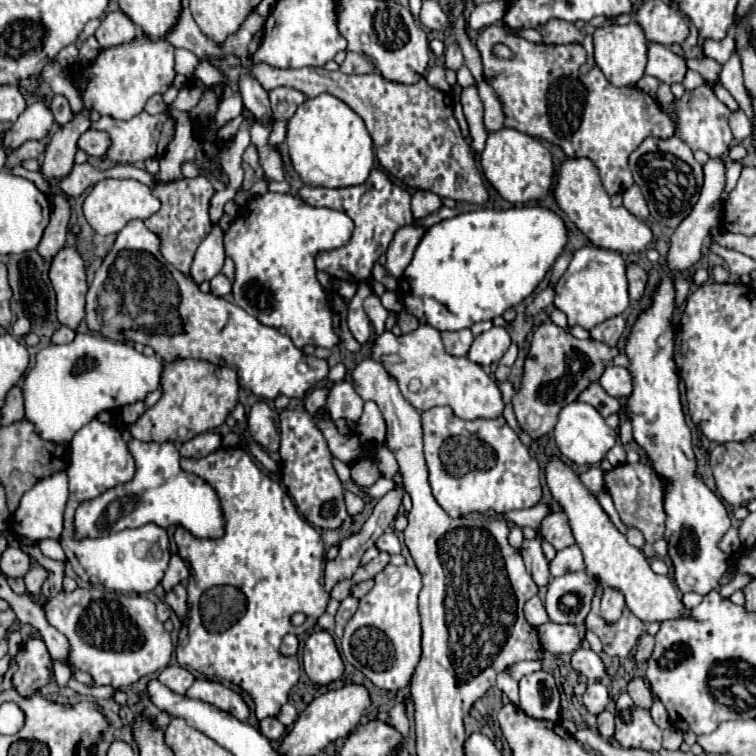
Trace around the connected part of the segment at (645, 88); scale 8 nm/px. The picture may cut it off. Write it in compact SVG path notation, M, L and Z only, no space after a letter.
M643 75L643 77L637 81L637 89L641 89L643 93L647 93L647 95L651 95L651 97L655 97L657 87L659 87L659 81L657 81L655 77L651 77L651 75Z

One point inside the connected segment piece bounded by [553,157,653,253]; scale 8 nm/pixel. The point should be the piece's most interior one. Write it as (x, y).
(578, 191)

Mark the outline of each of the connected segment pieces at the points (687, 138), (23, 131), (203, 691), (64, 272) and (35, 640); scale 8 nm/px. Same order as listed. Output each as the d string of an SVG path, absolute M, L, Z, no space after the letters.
M701 85L693 91L687 91L681 99L675 99L673 111L675 111L675 135L679 139L683 139L693 151L701 149L701 151L709 153L709 157L725 155L725 151L729 149L729 143L733 139L729 123L727 123L729 109L725 107L725 103L721 103L715 97L715 93L709 85Z
M43 99L31 103L3 135L3 149L15 149L29 139L45 139L53 127L53 113Z
M197 679L185 693L189 699L199 699L205 703L211 703L223 711L231 711L241 721L247 721L249 717L249 707L243 701L239 693L233 689L221 685L219 681L209 681L209 679Z
M75 247L61 249L49 263L49 279L57 293L59 321L71 329L77 329L85 317L85 263Z
M29 635L23 649L17 651L15 661L17 671L13 673L11 683L21 697L39 695L41 689L53 681L53 659L41 637Z

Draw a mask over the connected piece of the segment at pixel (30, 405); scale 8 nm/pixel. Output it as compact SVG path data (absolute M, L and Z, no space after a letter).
M77 333L75 341L69 345L49 345L41 349L35 357L35 367L25 377L23 395L25 395L25 419L31 419L35 427L39 427L39 435L47 441L69 443L69 439L101 411L119 409L127 403L143 401L145 395L159 387L159 375L163 371L163 363L157 357L147 357L135 351L127 343Z

